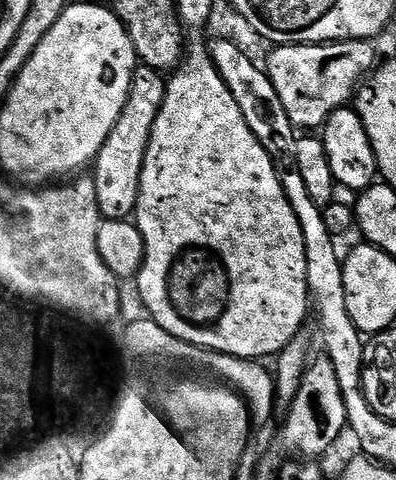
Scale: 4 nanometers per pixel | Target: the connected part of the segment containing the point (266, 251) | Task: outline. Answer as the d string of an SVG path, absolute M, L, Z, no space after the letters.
M203 55L203 57L187 58L189 69L181 68L179 71L171 74L168 81L168 94L164 100L164 105L160 108L160 114L158 119L154 123L154 131L150 135L150 143L148 144L148 150L146 151L146 159L144 160L144 166L142 167L142 179L140 180L140 194L138 195L138 203L136 204L136 211L134 214L134 223L140 228L140 234L144 240L144 262L147 264L147 268L144 269L143 285L144 297L148 300L148 305L152 306L153 313L156 313L156 317L160 318L158 323L159 327L166 331L177 333L177 342L184 343L189 341L192 345L201 345L201 350L211 351L213 353L223 353L234 357L245 358L263 358L263 357L276 357L281 354L296 335L304 329L304 316L309 316L310 313L310 294L308 291L308 264L306 263L306 247L304 246L304 236L302 235L302 227L298 223L298 215L294 215L294 207L290 207L290 203L286 199L286 191L282 191L282 183L278 179L276 174L276 168L274 163L270 159L270 155L266 151L266 147L259 139L254 135L254 131L247 126L246 119L243 117L242 111L239 109L238 103L234 101L233 95L227 89L226 83L219 75L219 71L216 70L213 61L210 56Z

